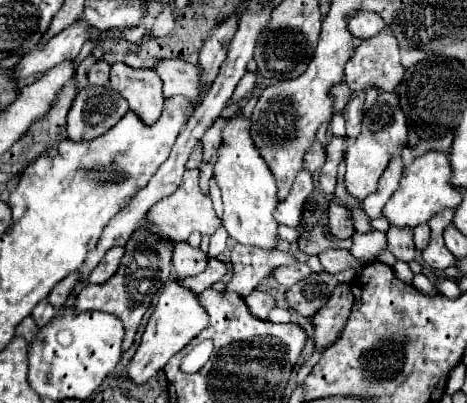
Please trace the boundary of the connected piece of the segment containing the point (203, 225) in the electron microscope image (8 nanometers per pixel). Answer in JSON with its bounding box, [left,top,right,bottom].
[147,168,221,240]

